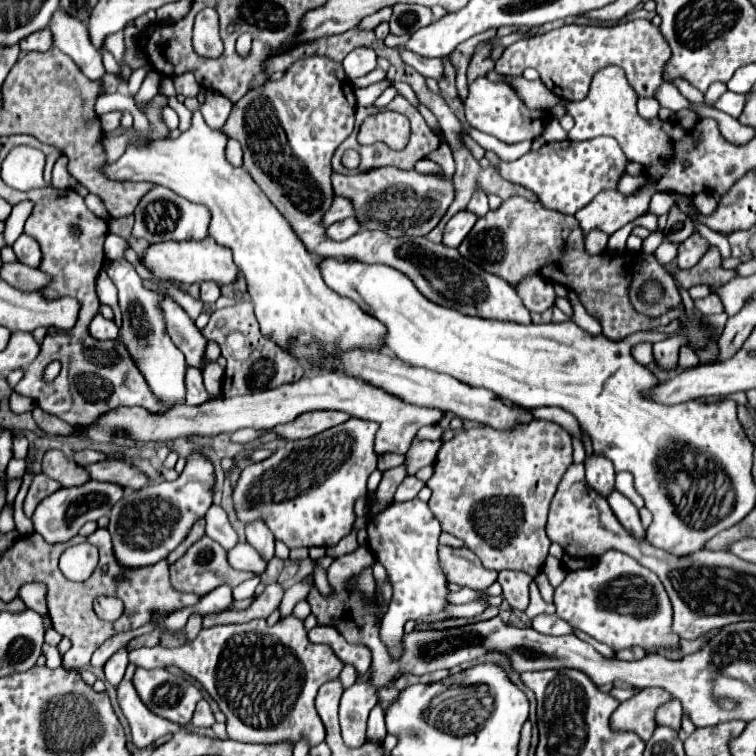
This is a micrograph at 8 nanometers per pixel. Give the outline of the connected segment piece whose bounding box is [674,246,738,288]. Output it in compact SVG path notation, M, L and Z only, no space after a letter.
M710 246L708 252L702 256L702 260L694 268L680 270L678 274L674 274L674 278L678 278L678 282L684 288L690 288L692 284L708 284L708 286L718 288L718 286L724 286L726 282L730 282L736 276L738 276L736 270L722 268L720 252L718 252L716 246Z

